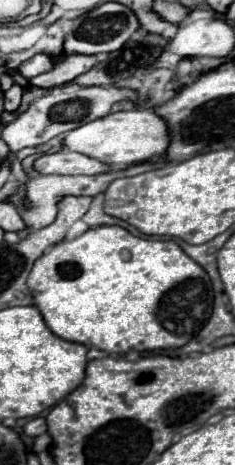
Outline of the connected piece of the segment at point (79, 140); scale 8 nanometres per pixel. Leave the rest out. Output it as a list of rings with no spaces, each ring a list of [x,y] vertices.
[[[153,110],[113,112],[89,124],[81,124],[73,132],[67,132],[63,138],[63,148],[97,158],[109,166],[131,166],[137,162],[159,158],[165,154],[167,146],[169,146],[169,132],[165,120],[159,118]]]

